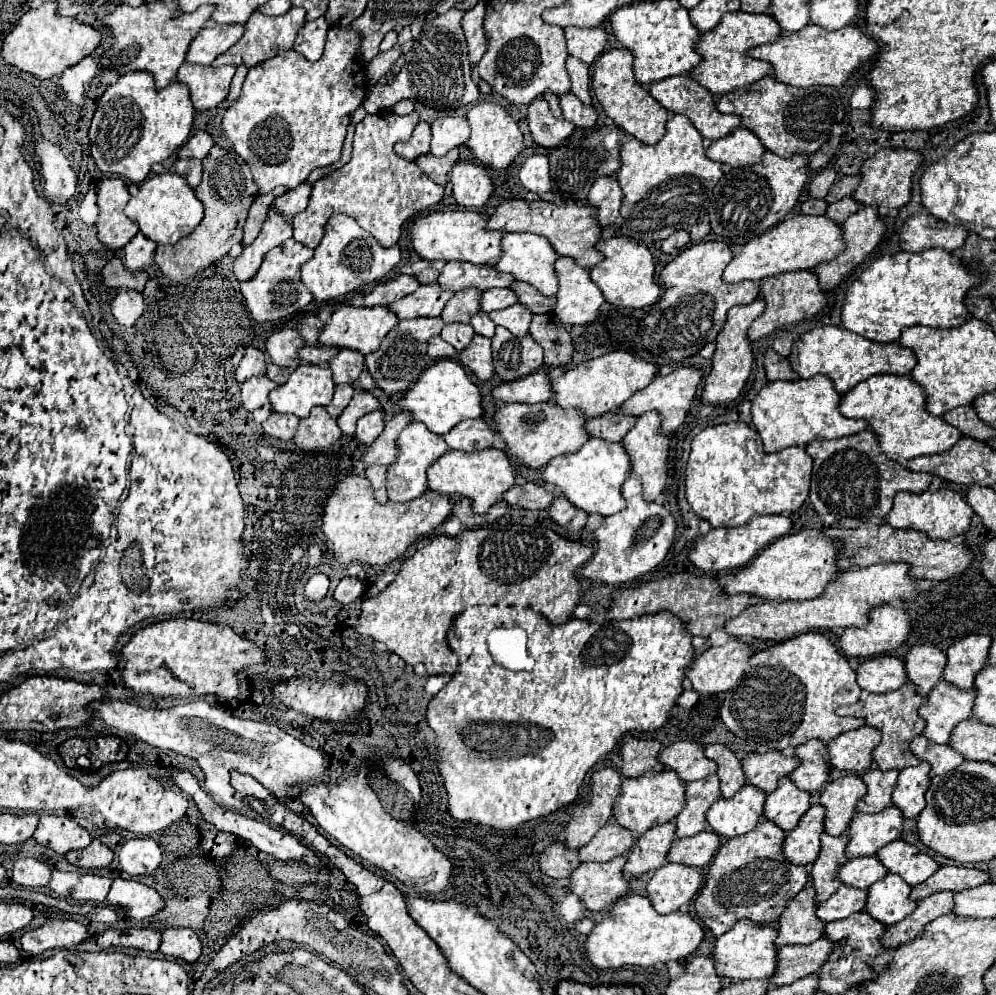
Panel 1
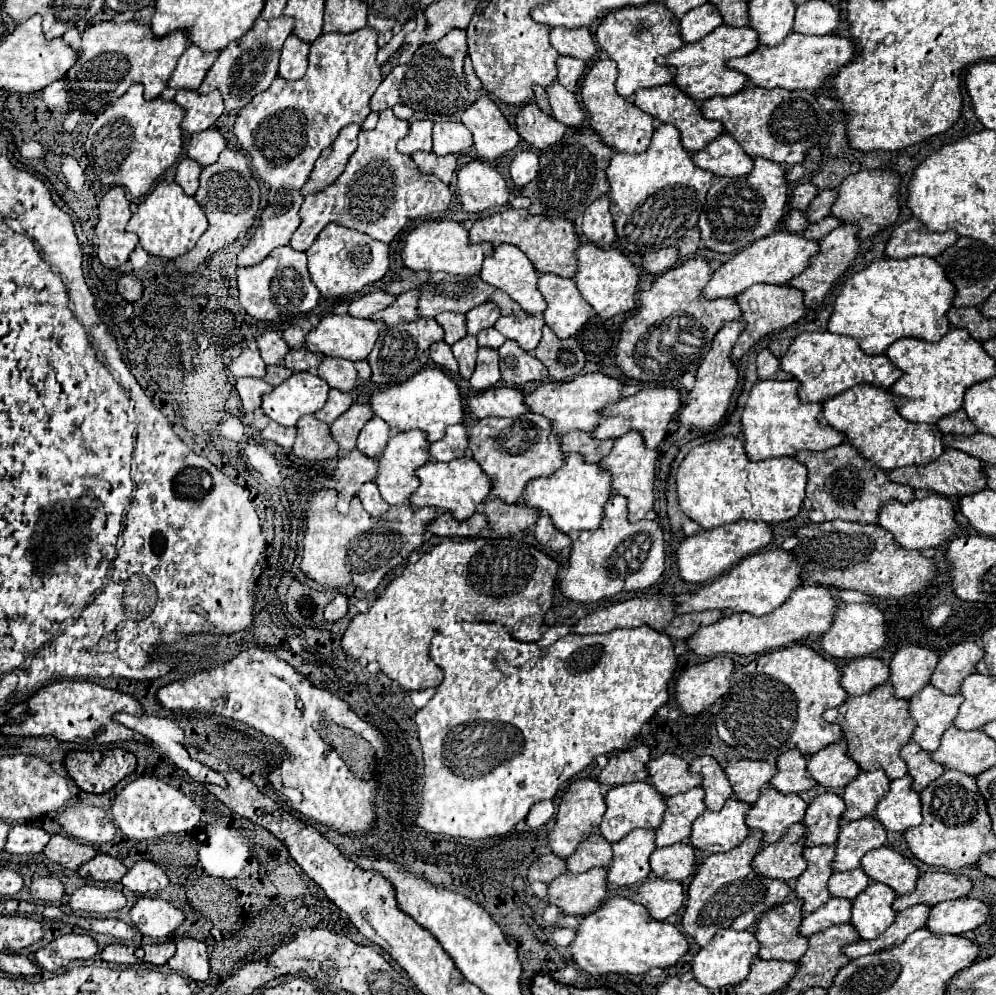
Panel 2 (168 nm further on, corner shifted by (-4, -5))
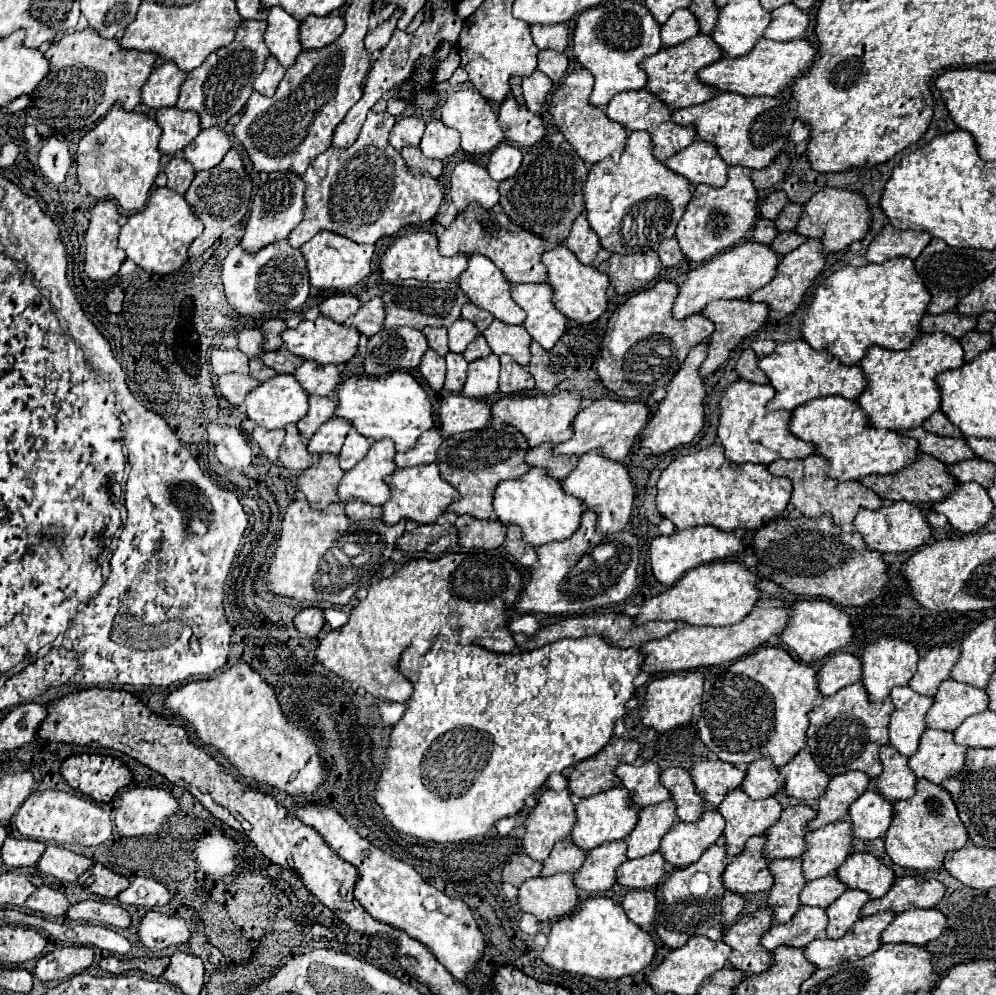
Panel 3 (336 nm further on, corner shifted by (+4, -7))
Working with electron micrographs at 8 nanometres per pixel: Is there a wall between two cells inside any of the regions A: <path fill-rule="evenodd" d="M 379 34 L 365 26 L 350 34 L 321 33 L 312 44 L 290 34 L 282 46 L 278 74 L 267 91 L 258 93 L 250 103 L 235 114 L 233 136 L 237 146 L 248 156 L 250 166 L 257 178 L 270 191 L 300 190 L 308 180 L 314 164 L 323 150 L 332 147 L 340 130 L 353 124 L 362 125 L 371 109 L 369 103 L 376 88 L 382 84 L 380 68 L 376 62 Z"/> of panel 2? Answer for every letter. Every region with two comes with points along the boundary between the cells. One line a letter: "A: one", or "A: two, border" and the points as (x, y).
A: two, border (311, 44), (307, 69), (299, 78), (290, 80), (278, 74)

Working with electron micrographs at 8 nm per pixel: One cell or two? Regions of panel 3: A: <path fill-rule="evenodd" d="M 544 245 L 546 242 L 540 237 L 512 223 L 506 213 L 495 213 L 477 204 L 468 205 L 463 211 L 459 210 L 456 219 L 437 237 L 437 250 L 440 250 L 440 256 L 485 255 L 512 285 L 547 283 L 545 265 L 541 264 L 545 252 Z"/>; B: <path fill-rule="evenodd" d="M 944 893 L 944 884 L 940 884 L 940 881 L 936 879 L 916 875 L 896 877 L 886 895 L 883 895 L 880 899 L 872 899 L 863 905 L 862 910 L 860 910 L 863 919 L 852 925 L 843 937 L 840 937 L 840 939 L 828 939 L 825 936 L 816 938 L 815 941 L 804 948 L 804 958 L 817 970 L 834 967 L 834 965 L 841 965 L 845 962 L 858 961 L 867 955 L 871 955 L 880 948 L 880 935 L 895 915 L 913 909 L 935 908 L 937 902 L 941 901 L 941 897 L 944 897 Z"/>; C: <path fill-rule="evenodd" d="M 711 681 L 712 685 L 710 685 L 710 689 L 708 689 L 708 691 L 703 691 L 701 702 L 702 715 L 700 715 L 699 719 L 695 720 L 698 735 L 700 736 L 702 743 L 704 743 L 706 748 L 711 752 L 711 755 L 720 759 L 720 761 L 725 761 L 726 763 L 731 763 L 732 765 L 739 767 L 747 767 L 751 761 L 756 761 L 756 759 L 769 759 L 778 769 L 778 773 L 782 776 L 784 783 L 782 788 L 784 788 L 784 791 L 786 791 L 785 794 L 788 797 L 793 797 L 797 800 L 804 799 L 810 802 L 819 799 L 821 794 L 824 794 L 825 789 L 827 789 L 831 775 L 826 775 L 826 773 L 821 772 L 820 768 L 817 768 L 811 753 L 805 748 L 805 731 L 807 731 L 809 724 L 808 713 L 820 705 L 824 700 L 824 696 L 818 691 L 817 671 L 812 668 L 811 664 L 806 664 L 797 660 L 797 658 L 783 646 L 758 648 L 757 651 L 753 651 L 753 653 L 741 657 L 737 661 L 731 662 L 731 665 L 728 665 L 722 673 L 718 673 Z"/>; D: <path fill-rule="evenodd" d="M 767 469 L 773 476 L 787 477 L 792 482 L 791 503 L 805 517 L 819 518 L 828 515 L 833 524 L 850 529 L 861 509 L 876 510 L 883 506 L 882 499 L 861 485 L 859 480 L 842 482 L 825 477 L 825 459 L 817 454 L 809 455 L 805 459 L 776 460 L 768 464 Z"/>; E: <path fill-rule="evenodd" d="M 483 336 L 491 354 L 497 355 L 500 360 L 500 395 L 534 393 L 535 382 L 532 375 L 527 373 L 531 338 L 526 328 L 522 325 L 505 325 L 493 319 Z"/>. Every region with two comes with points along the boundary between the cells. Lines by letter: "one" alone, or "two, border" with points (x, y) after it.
A: one
B: two, border (895, 914), (891, 911), (882, 911), (862, 917)
C: two, border (805, 748), (799, 750), (777, 768)
D: one
E: two, border (498, 357), (507, 353), (518, 364), (526, 368)

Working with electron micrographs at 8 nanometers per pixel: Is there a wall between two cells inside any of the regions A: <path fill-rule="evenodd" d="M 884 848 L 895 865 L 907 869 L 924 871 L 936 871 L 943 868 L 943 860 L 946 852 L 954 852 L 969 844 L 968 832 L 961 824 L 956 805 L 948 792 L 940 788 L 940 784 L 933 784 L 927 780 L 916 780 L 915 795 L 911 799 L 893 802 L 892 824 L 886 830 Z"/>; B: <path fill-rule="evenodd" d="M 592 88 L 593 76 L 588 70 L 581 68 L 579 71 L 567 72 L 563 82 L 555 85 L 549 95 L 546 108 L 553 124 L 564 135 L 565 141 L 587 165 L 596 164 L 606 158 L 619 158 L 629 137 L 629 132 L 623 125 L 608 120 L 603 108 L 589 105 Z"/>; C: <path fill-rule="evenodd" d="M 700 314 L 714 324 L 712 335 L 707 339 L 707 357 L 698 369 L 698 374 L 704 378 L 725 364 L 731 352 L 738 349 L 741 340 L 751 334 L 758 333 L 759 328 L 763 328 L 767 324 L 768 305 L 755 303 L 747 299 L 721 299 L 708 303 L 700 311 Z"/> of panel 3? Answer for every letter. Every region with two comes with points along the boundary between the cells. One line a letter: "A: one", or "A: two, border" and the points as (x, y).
A: one
B: one
C: one

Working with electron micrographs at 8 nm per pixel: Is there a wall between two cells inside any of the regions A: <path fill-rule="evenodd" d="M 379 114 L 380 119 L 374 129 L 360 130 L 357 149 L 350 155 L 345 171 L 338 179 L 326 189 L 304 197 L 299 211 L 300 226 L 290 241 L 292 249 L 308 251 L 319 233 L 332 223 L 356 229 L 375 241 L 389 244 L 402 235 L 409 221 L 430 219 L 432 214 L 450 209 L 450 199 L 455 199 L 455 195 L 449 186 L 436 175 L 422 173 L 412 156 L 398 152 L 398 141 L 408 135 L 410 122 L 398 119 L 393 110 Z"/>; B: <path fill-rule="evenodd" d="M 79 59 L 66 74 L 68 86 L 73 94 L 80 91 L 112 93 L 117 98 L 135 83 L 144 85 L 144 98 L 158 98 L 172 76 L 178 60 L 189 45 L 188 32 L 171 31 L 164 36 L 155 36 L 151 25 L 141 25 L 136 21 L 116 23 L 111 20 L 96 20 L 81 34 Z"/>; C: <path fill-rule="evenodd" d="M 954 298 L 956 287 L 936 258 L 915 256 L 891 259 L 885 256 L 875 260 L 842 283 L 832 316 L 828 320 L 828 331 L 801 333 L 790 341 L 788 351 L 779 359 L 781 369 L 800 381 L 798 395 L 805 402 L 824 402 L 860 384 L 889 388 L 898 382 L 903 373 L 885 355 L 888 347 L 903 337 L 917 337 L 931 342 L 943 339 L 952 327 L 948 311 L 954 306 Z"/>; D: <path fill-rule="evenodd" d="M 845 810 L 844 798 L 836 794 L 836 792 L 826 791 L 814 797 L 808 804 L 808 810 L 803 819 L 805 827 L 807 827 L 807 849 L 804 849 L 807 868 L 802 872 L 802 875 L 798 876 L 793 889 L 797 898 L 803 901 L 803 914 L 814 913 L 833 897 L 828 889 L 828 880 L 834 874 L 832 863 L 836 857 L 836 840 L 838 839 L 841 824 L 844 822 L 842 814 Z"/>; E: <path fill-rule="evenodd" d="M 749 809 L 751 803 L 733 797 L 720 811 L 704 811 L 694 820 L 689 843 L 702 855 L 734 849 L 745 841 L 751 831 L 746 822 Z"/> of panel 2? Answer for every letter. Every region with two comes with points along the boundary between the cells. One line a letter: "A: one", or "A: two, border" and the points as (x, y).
A: one
B: one
C: two, border (828, 331), (852, 337), (869, 354), (884, 354)
D: two, border (834, 846), (820, 844), (810, 845), (807, 848)
E: one

